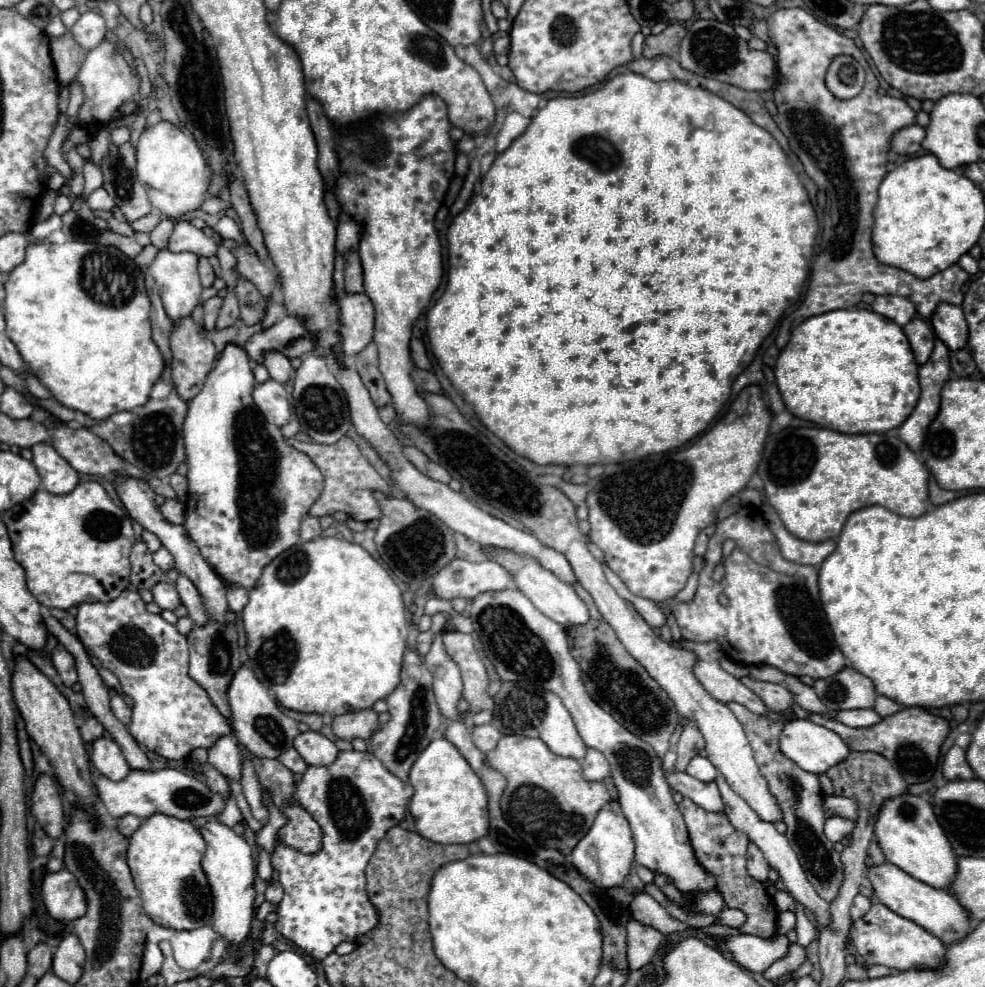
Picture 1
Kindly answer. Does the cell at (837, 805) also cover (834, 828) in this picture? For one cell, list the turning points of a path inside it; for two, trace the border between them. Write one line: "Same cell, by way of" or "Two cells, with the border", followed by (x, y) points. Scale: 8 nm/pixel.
Two cells, with the border (826, 819), (832, 818), (833, 816), (842, 816), (843, 818), (856, 821)

